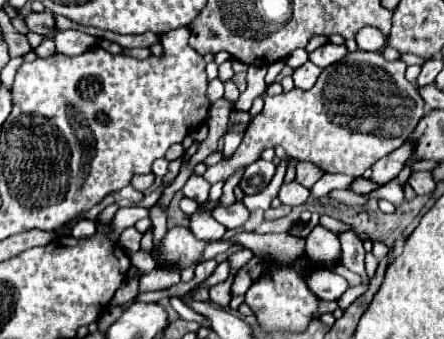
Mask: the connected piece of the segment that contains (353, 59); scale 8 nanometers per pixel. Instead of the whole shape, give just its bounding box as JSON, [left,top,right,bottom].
[204,51,424,183]

